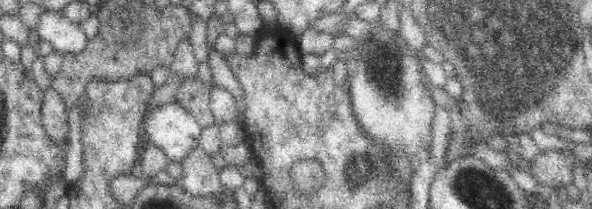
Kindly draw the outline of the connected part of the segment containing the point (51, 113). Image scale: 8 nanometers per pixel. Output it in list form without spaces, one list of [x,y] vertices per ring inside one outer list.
[[[53,88],[44,92],[42,98],[42,126],[54,143],[68,135],[68,111],[62,97]]]

